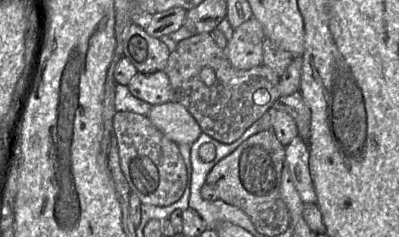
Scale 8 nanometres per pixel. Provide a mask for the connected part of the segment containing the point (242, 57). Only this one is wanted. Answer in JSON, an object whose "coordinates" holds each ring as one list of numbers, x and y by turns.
{"coordinates":[[254,16,235,28,226,49,230,63,240,70,263,64,264,39,263,27]]}

